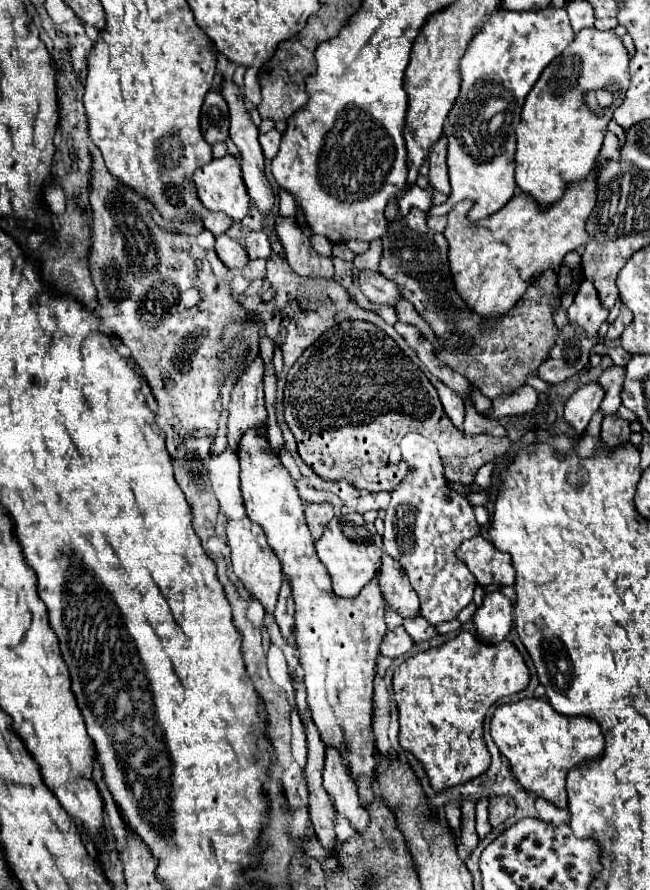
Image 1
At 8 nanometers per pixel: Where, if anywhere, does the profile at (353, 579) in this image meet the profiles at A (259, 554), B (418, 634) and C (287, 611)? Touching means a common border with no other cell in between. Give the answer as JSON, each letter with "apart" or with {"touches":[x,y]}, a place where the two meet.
{"A":"apart","B":"apart","C":"apart"}

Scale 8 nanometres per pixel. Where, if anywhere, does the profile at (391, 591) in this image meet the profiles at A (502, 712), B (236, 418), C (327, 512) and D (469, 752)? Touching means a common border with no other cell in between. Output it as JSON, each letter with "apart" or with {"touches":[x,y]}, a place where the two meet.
{"A":"apart","B":"apart","C":"apart","D":"apart"}

